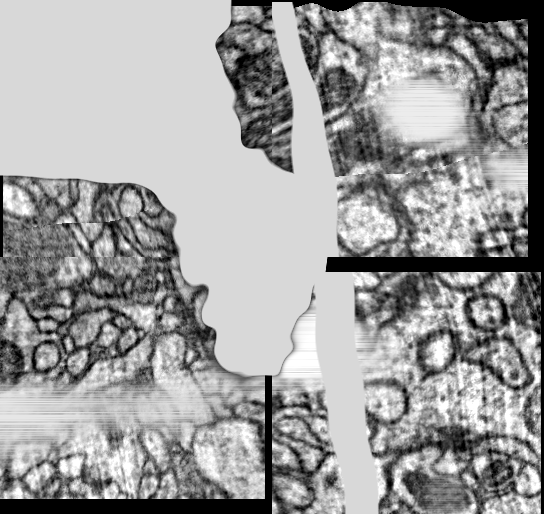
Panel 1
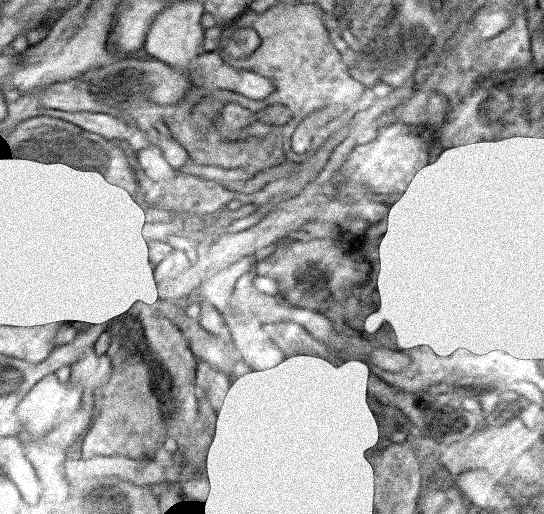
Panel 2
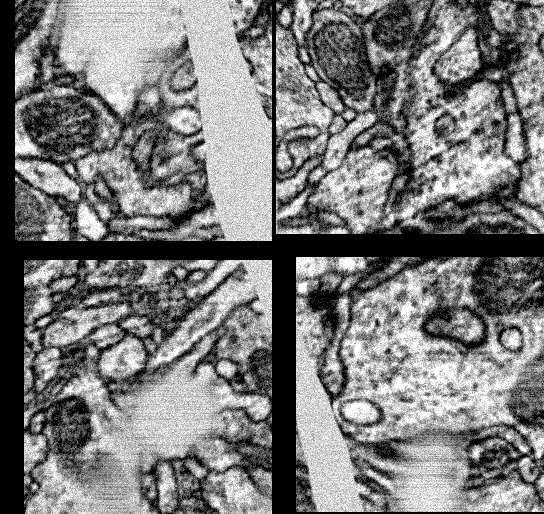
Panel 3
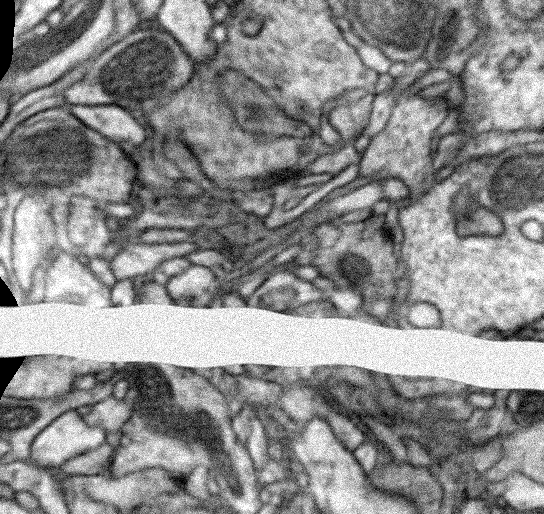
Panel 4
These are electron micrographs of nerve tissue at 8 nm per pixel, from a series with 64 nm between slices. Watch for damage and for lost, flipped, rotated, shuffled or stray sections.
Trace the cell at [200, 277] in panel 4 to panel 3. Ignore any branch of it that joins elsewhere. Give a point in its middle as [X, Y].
[122, 363]

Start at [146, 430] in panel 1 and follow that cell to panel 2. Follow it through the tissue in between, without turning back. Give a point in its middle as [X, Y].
[218, 388]

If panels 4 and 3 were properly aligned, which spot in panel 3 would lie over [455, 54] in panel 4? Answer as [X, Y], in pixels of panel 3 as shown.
[397, 113]

